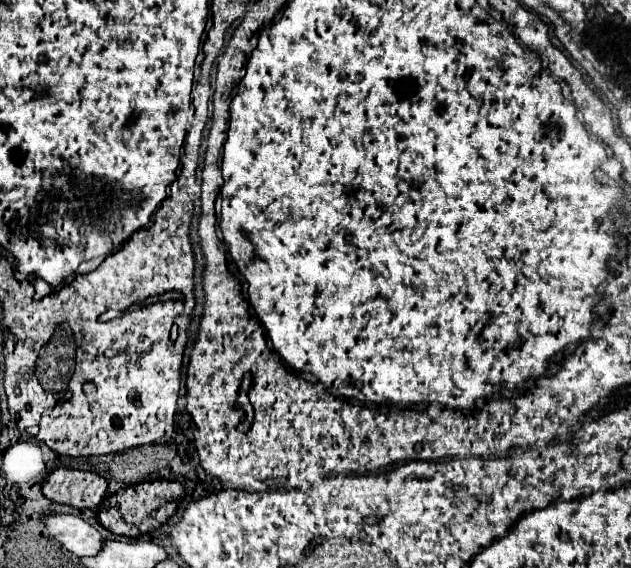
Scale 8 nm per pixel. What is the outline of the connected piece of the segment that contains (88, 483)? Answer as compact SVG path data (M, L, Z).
M56 468L42 482L42 494L56 502L74 508L94 510L106 496L108 482L96 472Z

